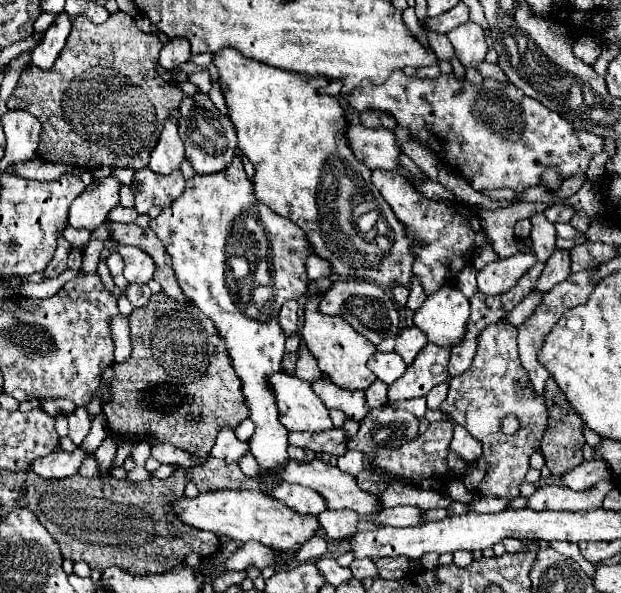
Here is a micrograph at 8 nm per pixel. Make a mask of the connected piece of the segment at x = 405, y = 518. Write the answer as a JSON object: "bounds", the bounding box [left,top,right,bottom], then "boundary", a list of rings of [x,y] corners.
{"bounds":[374,505,426,527],"boundary":[[[402,505],[402,507],[392,507],[380,511],[374,519],[376,523],[382,523],[384,527],[410,527],[422,523],[422,515],[426,511],[414,505]]]}

